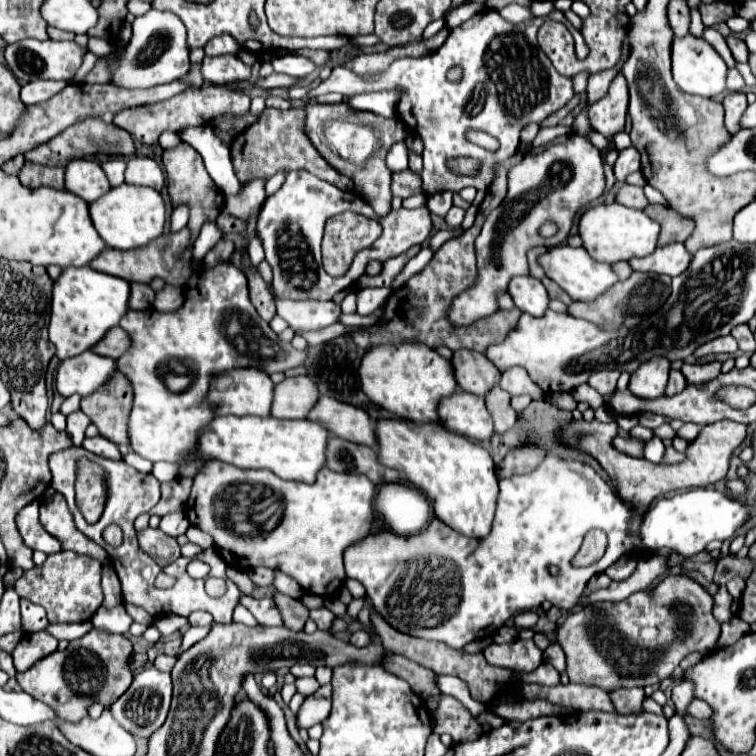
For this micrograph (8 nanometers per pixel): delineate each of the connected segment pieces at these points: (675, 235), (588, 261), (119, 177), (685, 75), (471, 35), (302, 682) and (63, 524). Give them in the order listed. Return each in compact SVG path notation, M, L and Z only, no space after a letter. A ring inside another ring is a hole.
M649 204L645 208L645 212L649 214L649 218L659 222L659 226L661 226L661 238L657 242L659 246L673 244L673 242L685 242L695 228L695 224L689 218L681 218L681 214L677 214L675 210L671 210L667 206Z
M567 244L549 248L545 254L539 256L539 264L545 270L547 278L557 282L573 300L581 300L581 302L595 300L601 292L605 292L609 286L617 282L617 276L611 270L611 266L593 260L585 248L571 248Z
M111 158L111 160L103 162L101 168L103 168L103 172L107 174L111 186L123 184L123 172L125 172L125 160L123 160L123 158Z
M691 34L683 38L675 36L671 42L671 62L673 62L673 80L681 90L703 98L717 98L719 94L725 92L727 64L717 54L717 50L711 44L707 44L703 38L695 38Z
M495 10L479 12L461 26L453 28L445 44L433 54L395 60L389 70L365 78L359 78L343 64L337 64L331 76L313 88L309 96L315 98L319 94L339 92L349 98L363 92L405 88L397 110L401 120L425 142L421 172L423 194L431 196L441 190L459 192L465 186L485 192L495 178L497 166L517 152L521 128L529 122L541 124L547 116L555 114L573 98L571 78L561 76L537 44L537 30L545 20L547 18L531 18L521 24L511 24ZM453 66L463 68L463 80L459 84L451 84L445 78L447 70ZM467 128L493 134L501 142L499 150L487 152L485 148L467 142ZM457 156L473 156L481 160L481 174L477 178L459 178L447 172L445 162Z
M297 678L295 686L297 686L297 692L303 696L311 696L319 690L319 682L315 678Z
M61 494L47 496L41 502L39 520L41 520L43 528L63 544L63 550L73 550L77 554L89 554L97 560L107 558L107 552L101 546L97 546L93 540L85 538L85 534L81 534L75 528L69 506Z

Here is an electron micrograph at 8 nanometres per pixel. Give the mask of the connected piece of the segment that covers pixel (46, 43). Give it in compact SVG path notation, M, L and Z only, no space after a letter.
M25 38L25 40L9 44L5 48L7 66L9 66L9 70L13 72L13 76L21 84L27 84L27 82L37 80L37 78L69 80L79 70L81 62L83 62L83 56L85 56L83 50L73 40L69 40L69 42L57 42L57 40L33 40L33 38Z

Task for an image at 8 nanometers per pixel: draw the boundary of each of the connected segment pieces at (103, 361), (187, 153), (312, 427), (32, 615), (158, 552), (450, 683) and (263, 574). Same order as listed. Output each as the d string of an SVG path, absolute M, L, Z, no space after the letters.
M89 350L77 358L69 358L59 364L55 378L57 392L65 398L71 394L89 396L111 378L115 366L117 362L113 358L105 358Z
M181 142L181 144L173 146L173 148L163 150L161 160L163 160L163 164L165 164L165 172L167 172L167 180L169 180L167 190L169 190L171 204L173 204L173 208L177 208L177 206L181 206L181 204L185 204L185 206L189 208L189 224L187 224L187 226L189 226L189 230L193 230L193 238L197 238L201 226L203 226L205 222L209 222L209 220L217 220L217 216L221 214L223 202L225 202L225 200L223 200L223 192L217 190L217 186L215 186L215 190L213 190L213 180L209 178L205 166L203 166L203 158L201 158L201 156L197 154L197 150L193 150L189 144L183 144L183 142Z
M215 416L205 430L201 430L201 454L209 454L211 460L221 460L227 464L233 464L237 468L267 468L279 478L285 480L301 480L311 484L315 480L315 474L319 468L325 466L325 448L329 442L329 432L311 420L277 420L273 416L269 418L257 418L257 416Z
M21 600L21 614L23 614L25 632L39 632L49 624L45 618L45 610L29 600Z
M145 528L145 530L137 532L137 538L141 540L141 550L147 552L159 566L167 566L169 562L173 562L181 556L177 540L169 538L161 530Z
M437 674L436 682L439 690L443 694L453 696L453 698L457 698L459 702L463 702L463 704L469 708L469 712L471 712L473 716L477 716L479 712L483 712L483 710L485 710L485 704L481 704L481 702L473 700L473 698L471 698L471 694L469 694L467 684L465 684L463 680L459 680L457 676Z
M255 568L255 570L249 572L249 578L257 586L271 586L273 584L273 578L275 578L275 572L269 570L269 568Z

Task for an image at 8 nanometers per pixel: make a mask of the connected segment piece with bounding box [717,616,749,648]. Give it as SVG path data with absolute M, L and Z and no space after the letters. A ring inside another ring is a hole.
M735 616L735 618L731 618L731 622L725 622L721 626L721 638L719 638L719 644L717 646L719 648L731 646L733 642L737 642L747 632L749 632L749 624L745 624L739 616Z

